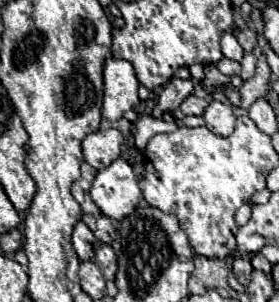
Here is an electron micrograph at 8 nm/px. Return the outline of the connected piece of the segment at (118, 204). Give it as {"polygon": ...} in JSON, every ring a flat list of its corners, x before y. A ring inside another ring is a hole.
{"polygon":[[124,158,114,160,96,174,90,196,104,216,118,222,130,216,142,202,142,190,138,188,134,170]]}

